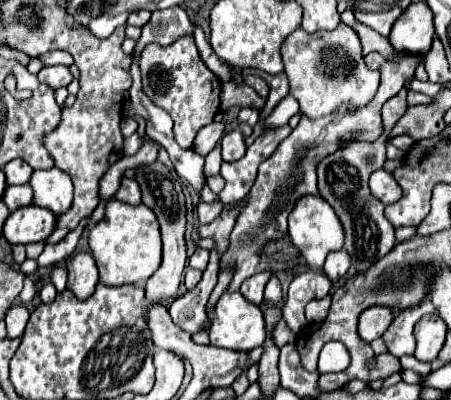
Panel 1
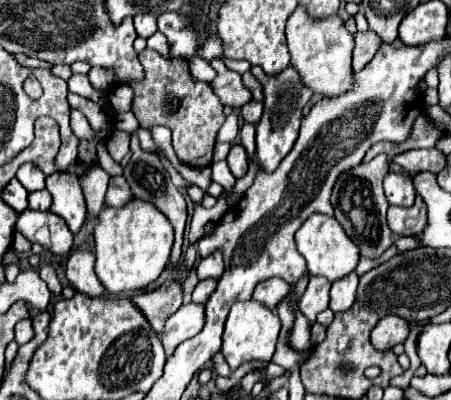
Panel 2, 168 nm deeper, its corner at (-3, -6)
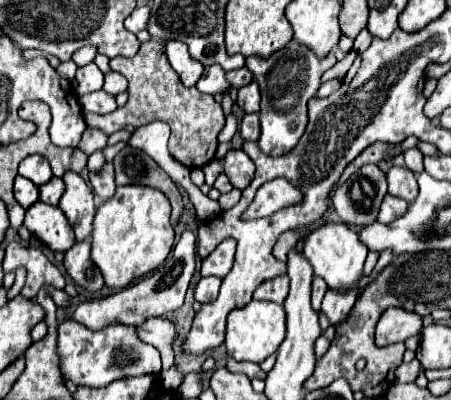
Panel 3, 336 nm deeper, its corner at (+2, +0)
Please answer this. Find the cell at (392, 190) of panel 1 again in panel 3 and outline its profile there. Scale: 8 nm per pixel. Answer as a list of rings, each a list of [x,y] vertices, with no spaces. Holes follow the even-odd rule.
[[[391,166],[387,172],[387,184],[389,184],[389,194],[403,198],[407,202],[413,202],[417,198],[417,180],[415,174],[409,172],[407,168],[401,166]]]

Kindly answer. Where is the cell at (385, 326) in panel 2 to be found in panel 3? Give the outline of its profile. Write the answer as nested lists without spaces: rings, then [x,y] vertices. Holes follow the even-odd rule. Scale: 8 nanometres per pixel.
[[[387,308],[379,318],[375,344],[387,346],[393,342],[405,342],[411,336],[419,336],[421,328],[423,328],[423,318],[419,318],[419,314],[407,312],[403,308]]]

